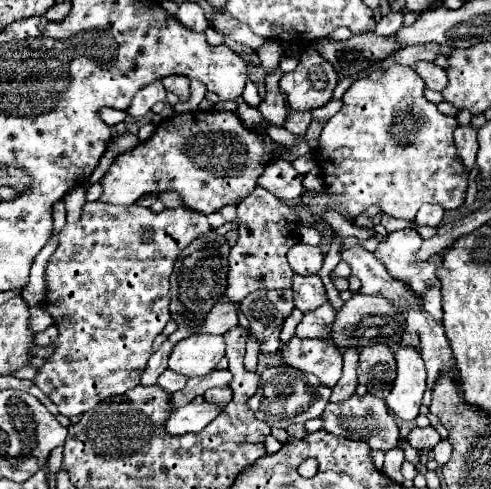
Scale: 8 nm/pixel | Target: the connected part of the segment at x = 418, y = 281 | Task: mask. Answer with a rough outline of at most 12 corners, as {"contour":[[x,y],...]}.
{"contour":[[417,230],[391,232],[375,250],[395,280],[423,298],[435,322],[443,320],[443,256],[415,260]]}

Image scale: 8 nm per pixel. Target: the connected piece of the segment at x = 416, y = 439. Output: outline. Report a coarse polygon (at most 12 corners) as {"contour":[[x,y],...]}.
{"contour":[[433,426],[415,428],[407,436],[415,450],[429,450],[441,438]]}

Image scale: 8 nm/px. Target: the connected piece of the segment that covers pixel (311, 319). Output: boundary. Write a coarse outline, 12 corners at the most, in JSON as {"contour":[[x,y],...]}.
{"contour":[[331,302],[307,312],[295,336],[327,338],[335,318]]}

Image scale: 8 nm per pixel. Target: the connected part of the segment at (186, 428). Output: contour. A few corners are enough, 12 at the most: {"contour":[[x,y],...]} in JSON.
{"contour":[[187,404],[167,420],[167,432],[199,432],[223,412],[219,404]]}

